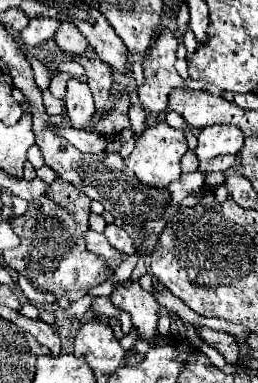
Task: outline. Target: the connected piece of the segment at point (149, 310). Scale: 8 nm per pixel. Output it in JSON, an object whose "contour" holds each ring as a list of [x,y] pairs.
{"contour":[[[127,279],[115,287],[111,293],[113,305],[127,311],[133,319],[133,325],[137,327],[141,337],[153,339],[157,333],[157,309],[159,303],[153,297],[153,293],[145,291],[139,281]]]}

